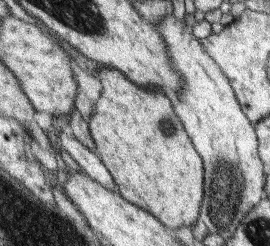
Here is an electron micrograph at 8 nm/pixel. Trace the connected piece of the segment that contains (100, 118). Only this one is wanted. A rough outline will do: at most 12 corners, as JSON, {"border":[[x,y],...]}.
{"border":[[117,69],[88,124],[117,192],[193,226],[204,163],[161,91]]}

